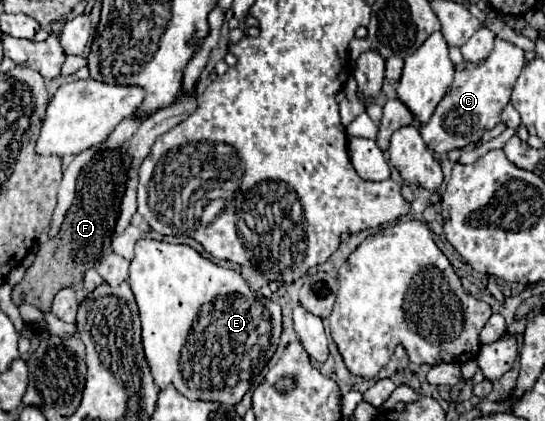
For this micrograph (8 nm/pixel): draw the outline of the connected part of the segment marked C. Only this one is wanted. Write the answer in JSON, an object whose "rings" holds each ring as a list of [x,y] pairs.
{"rings":[[[495,37],[495,49],[489,59],[485,59],[485,63],[471,69],[455,71],[455,81],[451,89],[439,101],[429,123],[421,127],[421,137],[429,151],[443,155],[453,149],[463,149],[471,143],[477,143],[485,131],[491,131],[499,123],[499,115],[509,103],[513,85],[525,65],[523,53],[525,51],[511,41]]]}

